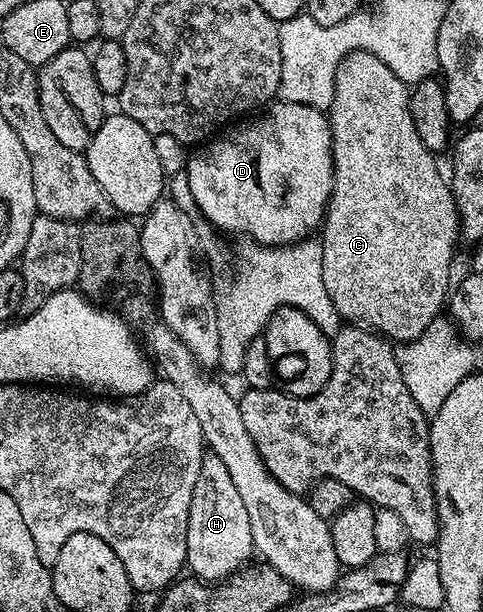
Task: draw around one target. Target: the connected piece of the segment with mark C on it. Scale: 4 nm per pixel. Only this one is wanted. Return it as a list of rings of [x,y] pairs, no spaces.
[[[350,52],[340,62],[334,79],[334,93],[328,109],[330,133],[332,134],[332,158],[334,159],[334,181],[332,194],[326,207],[326,215],[320,225],[320,243],[322,245],[322,265],[324,266],[324,290],[328,290],[328,298],[338,311],[343,321],[354,326],[369,328],[379,336],[391,342],[405,342],[418,339],[428,330],[434,318],[443,311],[452,288],[450,267],[454,264],[454,247],[460,244],[460,229],[458,226],[458,211],[454,201],[454,193],[450,191],[449,183],[442,180],[442,172],[438,169],[435,153],[429,152],[420,142],[420,134],[416,134],[416,122],[412,122],[410,113],[410,88],[376,54],[371,52]]]

